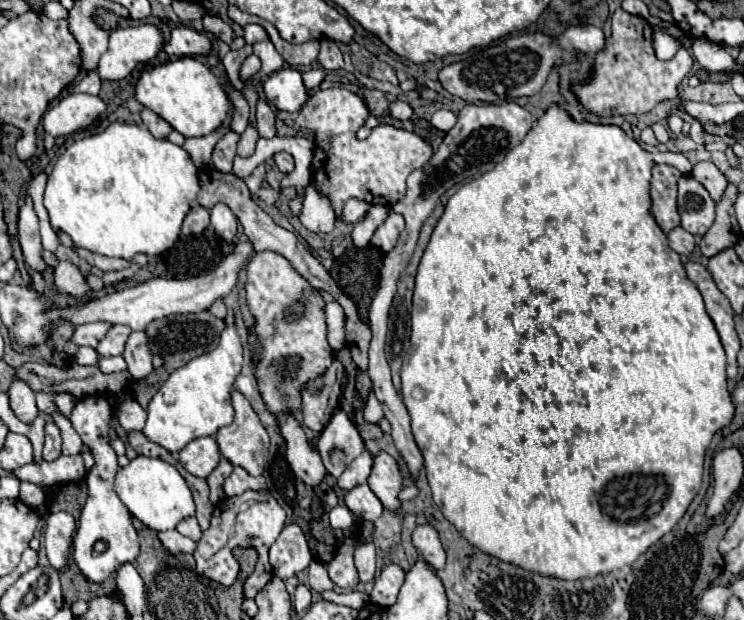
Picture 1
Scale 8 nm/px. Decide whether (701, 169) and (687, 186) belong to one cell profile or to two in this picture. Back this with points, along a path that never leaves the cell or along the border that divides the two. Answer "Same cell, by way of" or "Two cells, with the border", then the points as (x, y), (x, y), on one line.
Two cells, with the border (690, 174), (690, 176), (693, 176), (706, 188), (708, 194), (716, 202)

